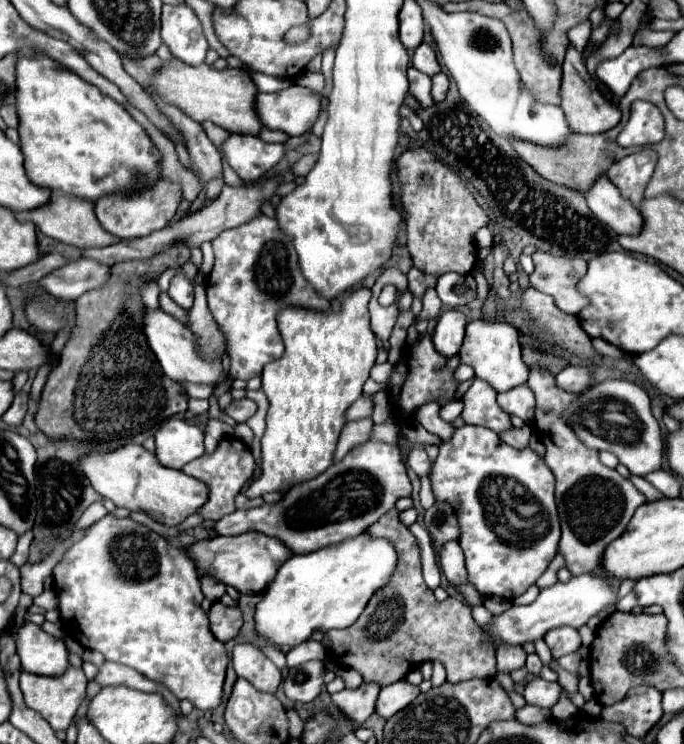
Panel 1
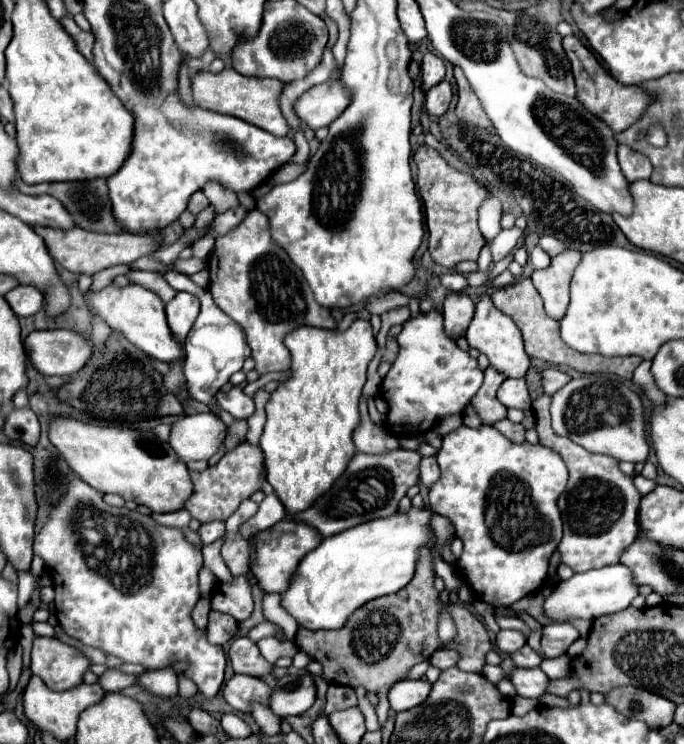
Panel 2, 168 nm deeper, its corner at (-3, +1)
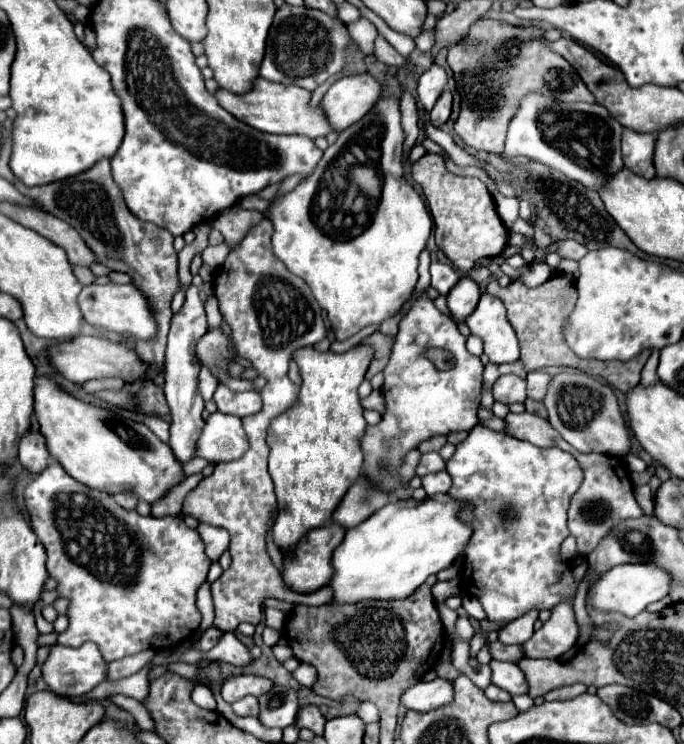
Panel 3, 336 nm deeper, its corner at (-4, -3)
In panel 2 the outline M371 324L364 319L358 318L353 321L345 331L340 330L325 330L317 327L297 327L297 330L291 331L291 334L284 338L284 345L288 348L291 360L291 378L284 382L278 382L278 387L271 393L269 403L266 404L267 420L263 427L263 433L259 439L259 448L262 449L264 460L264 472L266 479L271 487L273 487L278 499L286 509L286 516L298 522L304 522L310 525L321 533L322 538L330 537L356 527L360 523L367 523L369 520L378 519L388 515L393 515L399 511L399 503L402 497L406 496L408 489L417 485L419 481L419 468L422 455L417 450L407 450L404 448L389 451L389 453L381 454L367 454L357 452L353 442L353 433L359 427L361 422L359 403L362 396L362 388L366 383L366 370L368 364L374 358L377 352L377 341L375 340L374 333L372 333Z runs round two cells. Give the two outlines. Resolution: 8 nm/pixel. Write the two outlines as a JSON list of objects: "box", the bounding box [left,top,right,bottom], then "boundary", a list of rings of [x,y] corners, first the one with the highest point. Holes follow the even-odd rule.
[{"box":[259,318,377,518],"boundary":[[[358,318],[345,331],[317,327],[297,327],[284,338],[291,360],[291,378],[278,382],[266,404],[267,420],[259,439],[266,479],[286,509],[286,516],[294,518],[298,512],[309,509],[319,497],[334,485],[348,468],[357,449],[353,433],[361,422],[359,403],[366,383],[368,364],[377,352],[377,341],[371,324]]]},{"box":[293,448,422,538],"boundary":[[[404,448],[381,454],[356,452],[348,468],[330,490],[319,497],[309,509],[298,512],[293,520],[307,523],[321,533],[322,538],[326,538],[360,523],[393,515],[399,511],[399,503],[407,495],[408,489],[418,484],[422,457],[417,450]]]}]

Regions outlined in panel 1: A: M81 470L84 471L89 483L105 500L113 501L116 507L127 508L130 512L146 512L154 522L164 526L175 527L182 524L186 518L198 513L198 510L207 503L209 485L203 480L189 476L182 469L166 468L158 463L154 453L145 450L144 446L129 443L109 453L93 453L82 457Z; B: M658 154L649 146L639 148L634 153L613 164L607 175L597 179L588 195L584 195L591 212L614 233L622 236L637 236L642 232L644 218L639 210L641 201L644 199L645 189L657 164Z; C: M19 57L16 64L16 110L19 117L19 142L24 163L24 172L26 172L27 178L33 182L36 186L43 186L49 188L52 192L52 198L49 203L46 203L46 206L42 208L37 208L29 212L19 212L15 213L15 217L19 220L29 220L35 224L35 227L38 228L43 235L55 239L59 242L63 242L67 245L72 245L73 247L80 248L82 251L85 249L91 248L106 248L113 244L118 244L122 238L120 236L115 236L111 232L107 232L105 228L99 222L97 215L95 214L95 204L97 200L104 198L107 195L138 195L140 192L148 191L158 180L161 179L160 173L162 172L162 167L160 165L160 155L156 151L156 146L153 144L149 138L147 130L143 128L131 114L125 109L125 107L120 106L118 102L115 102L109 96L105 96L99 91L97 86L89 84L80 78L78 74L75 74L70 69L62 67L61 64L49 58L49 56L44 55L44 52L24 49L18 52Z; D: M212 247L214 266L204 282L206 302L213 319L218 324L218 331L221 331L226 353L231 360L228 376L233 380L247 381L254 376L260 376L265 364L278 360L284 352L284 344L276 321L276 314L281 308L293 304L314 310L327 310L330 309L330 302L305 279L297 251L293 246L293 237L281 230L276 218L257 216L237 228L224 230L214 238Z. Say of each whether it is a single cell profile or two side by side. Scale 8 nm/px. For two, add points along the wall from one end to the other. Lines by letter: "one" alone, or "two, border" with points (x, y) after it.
A: one
B: two, border (605, 176), (615, 186), (620, 195), (638, 209)
C: two, border (53, 193), (61, 192), (67, 195), (75, 195), (78, 198), (93, 202)
D: one

